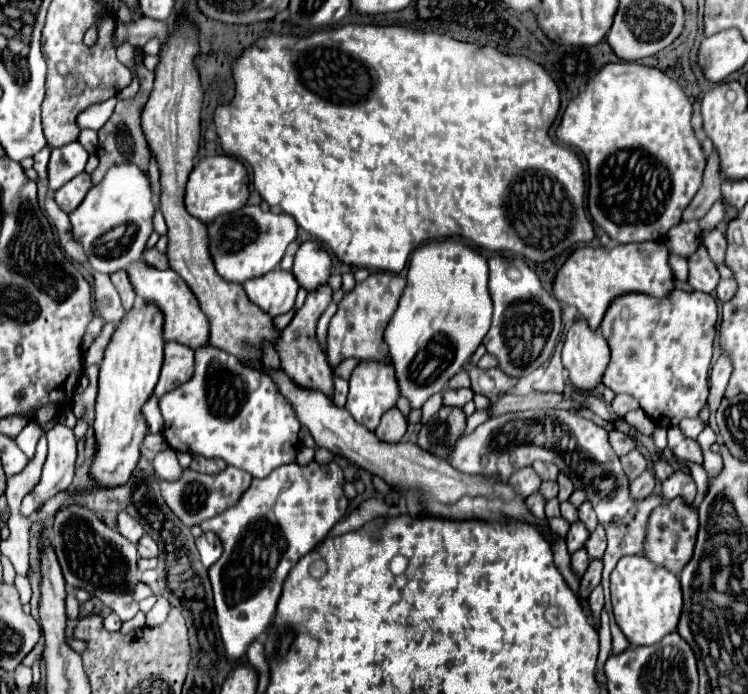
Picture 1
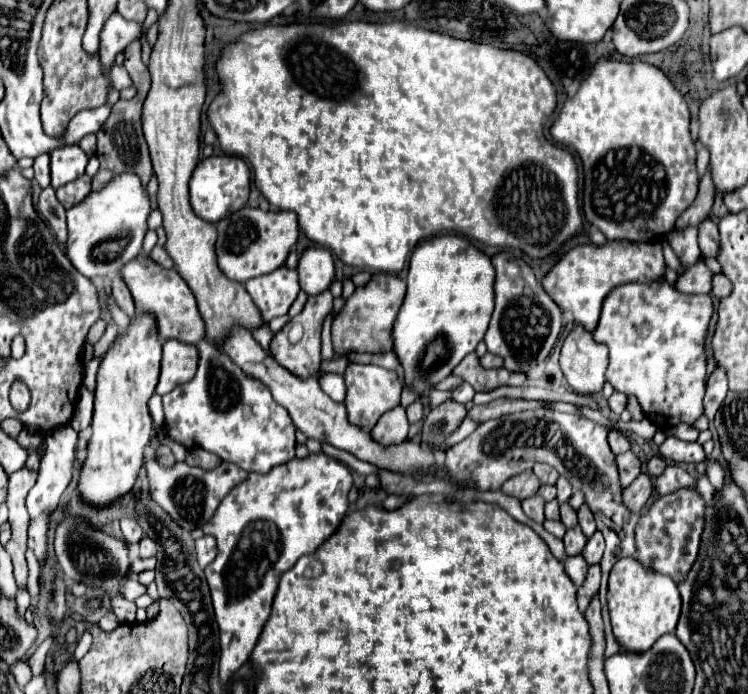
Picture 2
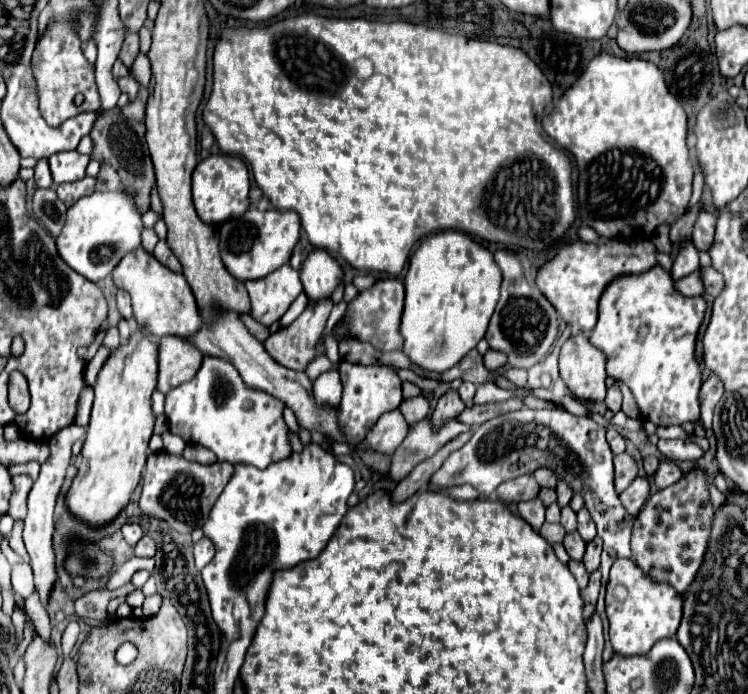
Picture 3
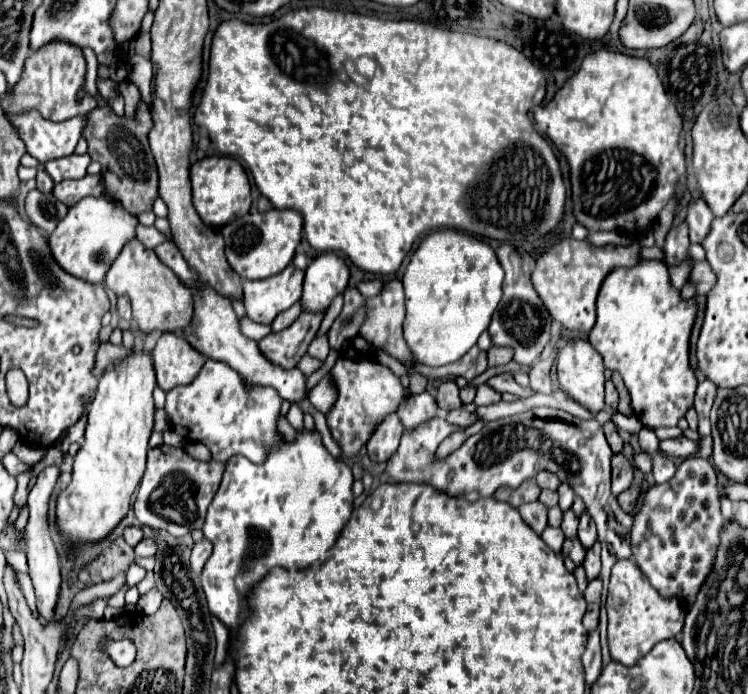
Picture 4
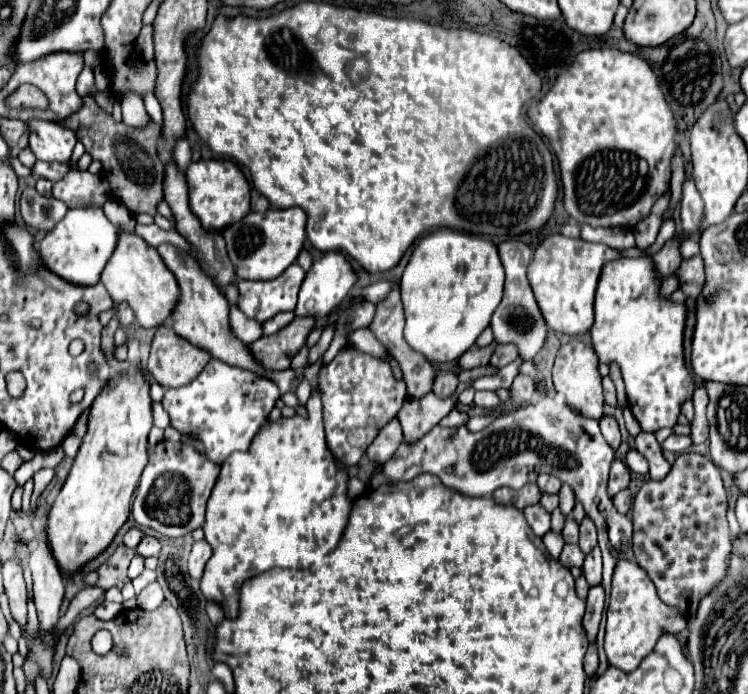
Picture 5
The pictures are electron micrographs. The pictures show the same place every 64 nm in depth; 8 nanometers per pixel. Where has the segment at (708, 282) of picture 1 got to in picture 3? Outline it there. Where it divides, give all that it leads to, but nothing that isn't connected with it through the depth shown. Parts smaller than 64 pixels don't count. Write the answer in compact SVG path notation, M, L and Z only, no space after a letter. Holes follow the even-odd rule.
M692 272L690 276L674 282L674 286L684 294L684 296L700 296L702 294L702 284L700 284L700 278L696 276L696 272Z

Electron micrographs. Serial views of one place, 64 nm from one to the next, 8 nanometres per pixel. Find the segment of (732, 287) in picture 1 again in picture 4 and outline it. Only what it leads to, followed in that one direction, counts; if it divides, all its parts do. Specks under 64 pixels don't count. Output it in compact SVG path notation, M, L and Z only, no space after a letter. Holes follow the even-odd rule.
M704 260L692 262L688 284L692 284L696 288L696 296L704 296L708 292L708 288L712 288L714 278L716 276L712 276L712 268L708 268L708 262L704 262Z

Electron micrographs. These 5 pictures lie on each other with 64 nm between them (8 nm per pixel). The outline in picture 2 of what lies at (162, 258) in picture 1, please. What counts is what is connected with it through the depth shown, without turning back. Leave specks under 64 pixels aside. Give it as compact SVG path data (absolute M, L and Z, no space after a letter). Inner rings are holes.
M154 246L154 250L150 252L150 258L152 260L156 260L160 266L164 266L164 268L174 268L174 262L172 262L172 258L168 256L168 252L164 250L164 246Z

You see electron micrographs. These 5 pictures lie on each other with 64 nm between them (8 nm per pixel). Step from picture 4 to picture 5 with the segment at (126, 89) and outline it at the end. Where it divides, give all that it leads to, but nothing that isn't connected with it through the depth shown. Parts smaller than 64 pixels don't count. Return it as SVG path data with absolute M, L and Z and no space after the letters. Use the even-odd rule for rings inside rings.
M128 96L128 100L122 102L122 122L130 128L144 128L150 122L140 96Z

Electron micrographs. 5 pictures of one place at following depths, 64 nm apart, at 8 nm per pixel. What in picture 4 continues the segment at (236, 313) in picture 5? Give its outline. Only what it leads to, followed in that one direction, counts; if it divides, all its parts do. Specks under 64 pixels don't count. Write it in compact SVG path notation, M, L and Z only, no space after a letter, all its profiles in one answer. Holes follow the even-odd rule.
M240 318L240 332L244 332L246 338L252 338L258 342L264 336L268 336L272 330L268 325L256 324L256 322L250 322L248 318Z

